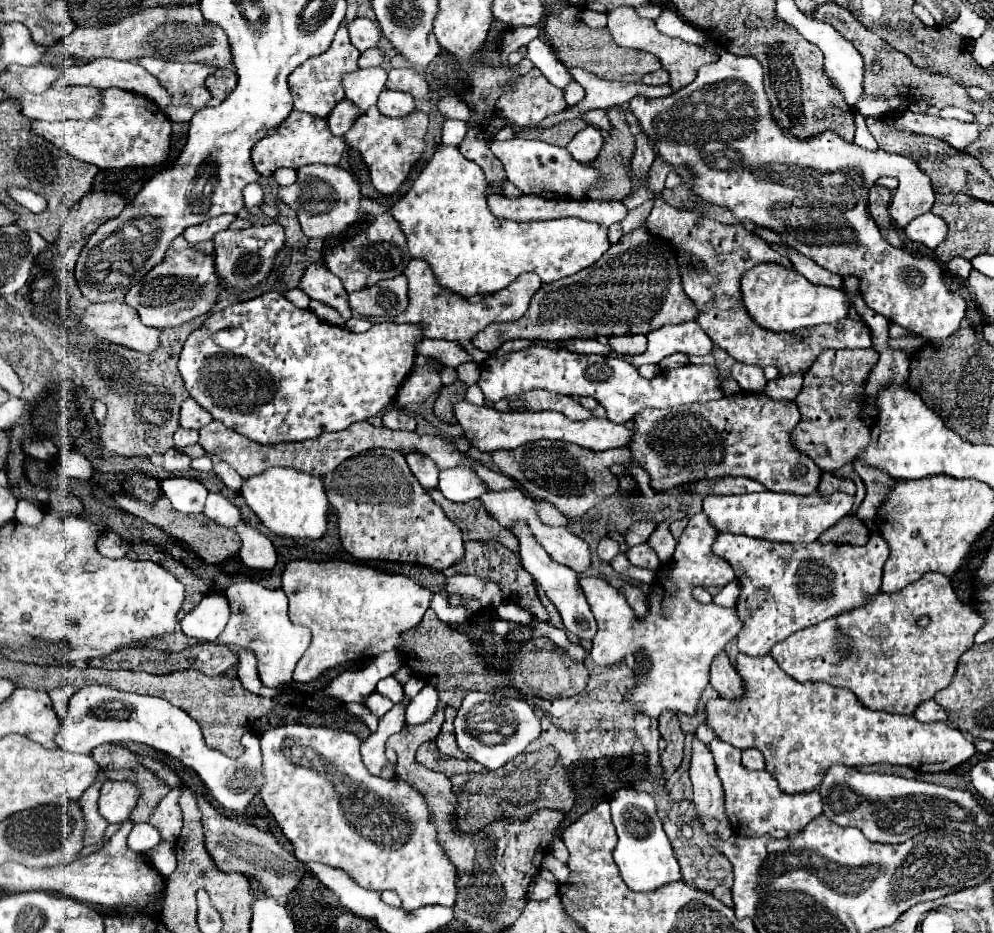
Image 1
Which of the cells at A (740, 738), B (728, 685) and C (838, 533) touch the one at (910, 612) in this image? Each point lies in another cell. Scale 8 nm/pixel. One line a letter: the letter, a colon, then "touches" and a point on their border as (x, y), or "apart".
A: touches (836, 686)
B: apart
C: apart

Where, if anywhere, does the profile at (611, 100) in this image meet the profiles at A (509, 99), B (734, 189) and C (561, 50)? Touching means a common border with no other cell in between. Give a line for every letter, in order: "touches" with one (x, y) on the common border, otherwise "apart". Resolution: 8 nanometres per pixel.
A: touches (553, 116)
B: touches (651, 97)
C: touches (602, 77)

